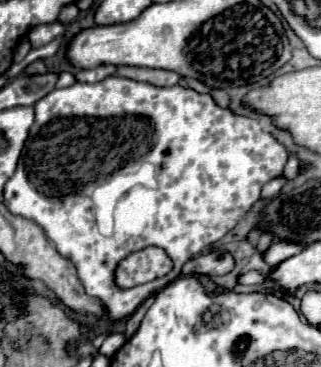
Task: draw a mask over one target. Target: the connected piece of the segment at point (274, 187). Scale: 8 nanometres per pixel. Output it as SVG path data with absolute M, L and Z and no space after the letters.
M275 177L273 181L269 181L265 187L263 187L263 191L261 191L261 197L265 197L265 199L269 199L269 197L273 197L273 195L277 195L279 191L281 191L281 187L283 187L283 183L285 183L285 179L283 177Z

